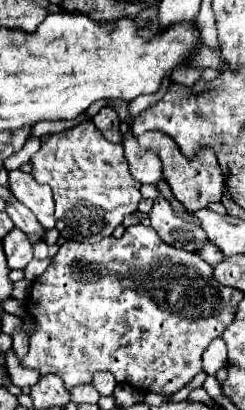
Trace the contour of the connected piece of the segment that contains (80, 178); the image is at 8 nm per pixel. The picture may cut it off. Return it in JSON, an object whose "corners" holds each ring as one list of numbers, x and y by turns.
{"corners":[[91,121,51,135,33,155,31,165,35,181,53,189,55,227,65,239,99,243,101,239,111,237,123,219,137,211,141,201,141,183,129,173,123,145,105,139]]}

